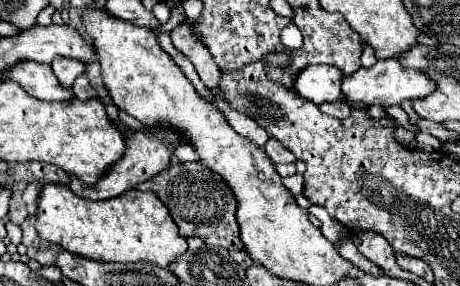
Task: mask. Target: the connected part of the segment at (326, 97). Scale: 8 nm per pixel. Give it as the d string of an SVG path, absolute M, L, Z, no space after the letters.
M308 65L308 69L300 71L294 81L294 89L298 95L314 101L316 105L324 101L342 101L340 91L342 73L332 65Z

